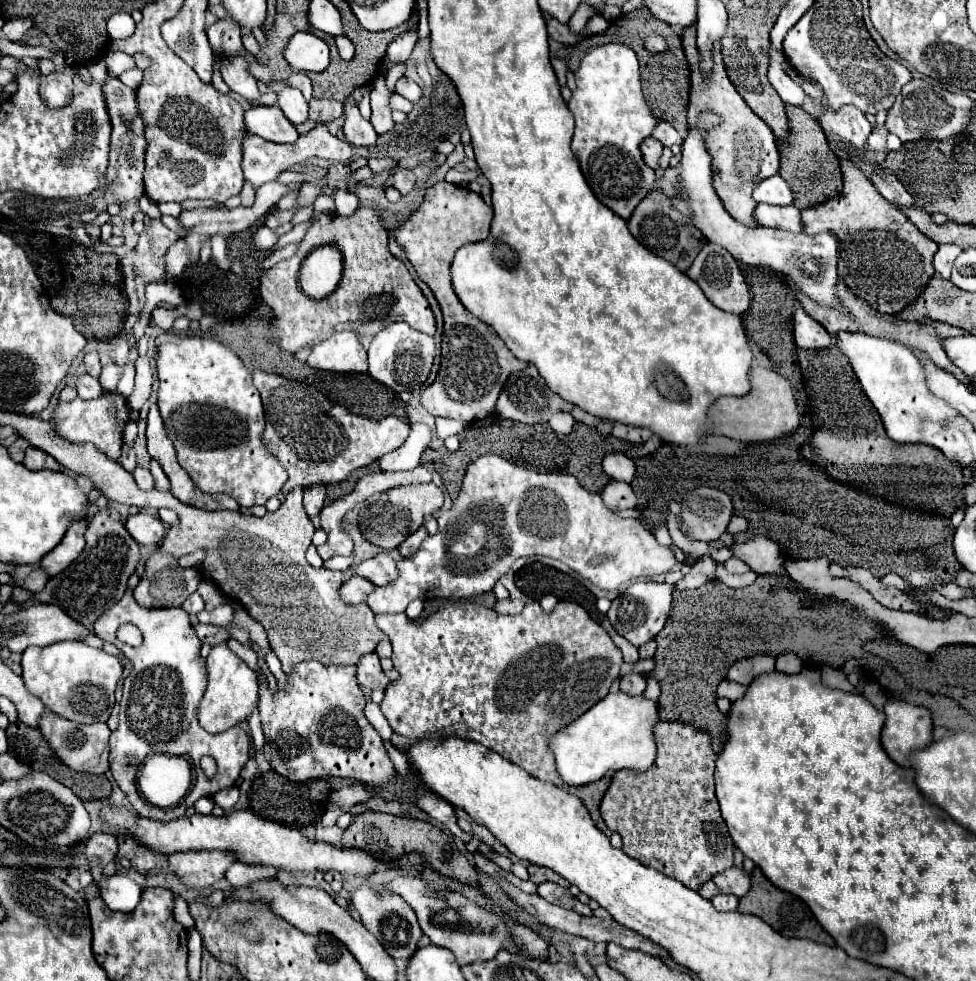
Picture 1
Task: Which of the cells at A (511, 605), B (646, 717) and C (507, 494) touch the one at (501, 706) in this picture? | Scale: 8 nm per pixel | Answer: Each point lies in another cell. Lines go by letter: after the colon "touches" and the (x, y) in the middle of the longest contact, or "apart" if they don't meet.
A: touches (509, 614)
B: touches (565, 726)
C: touches (390, 614)

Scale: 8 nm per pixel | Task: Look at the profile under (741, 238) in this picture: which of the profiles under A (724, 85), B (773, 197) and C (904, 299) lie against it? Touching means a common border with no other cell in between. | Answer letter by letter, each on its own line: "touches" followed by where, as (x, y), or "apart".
A: touches (712, 168)
B: apart
C: touches (836, 243)

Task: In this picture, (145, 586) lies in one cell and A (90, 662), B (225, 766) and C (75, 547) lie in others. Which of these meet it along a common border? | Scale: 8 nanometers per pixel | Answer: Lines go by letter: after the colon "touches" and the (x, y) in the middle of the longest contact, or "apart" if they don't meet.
A: apart
B: touches (151, 608)
C: apart

